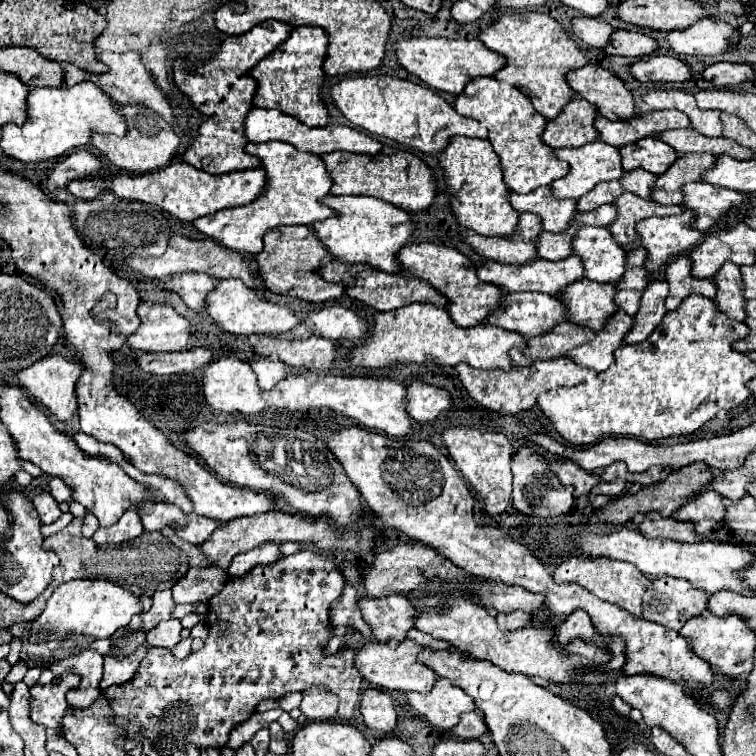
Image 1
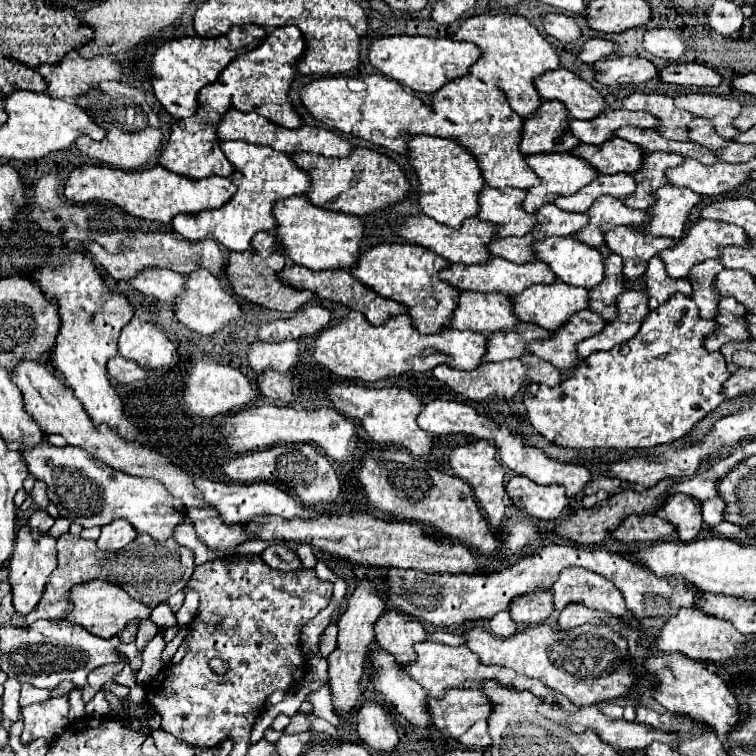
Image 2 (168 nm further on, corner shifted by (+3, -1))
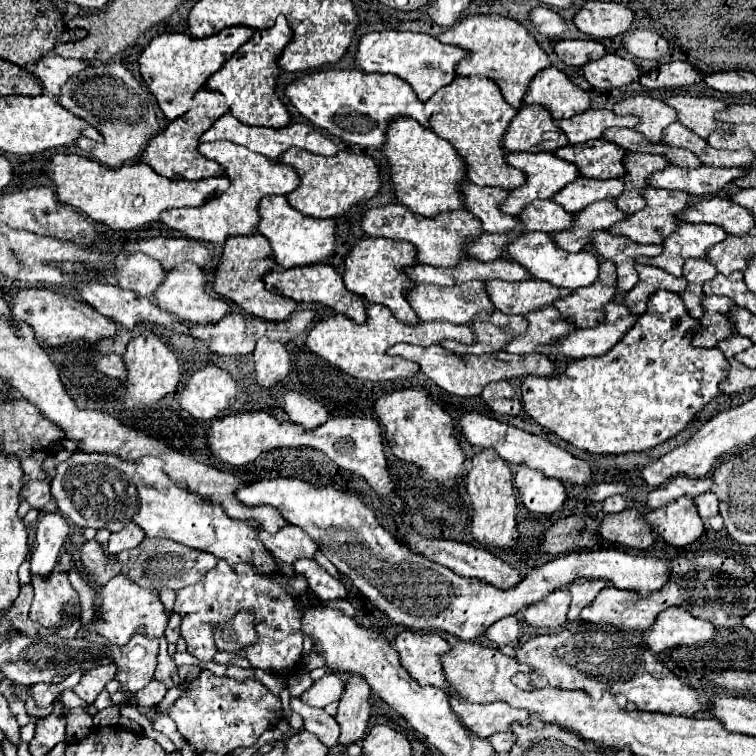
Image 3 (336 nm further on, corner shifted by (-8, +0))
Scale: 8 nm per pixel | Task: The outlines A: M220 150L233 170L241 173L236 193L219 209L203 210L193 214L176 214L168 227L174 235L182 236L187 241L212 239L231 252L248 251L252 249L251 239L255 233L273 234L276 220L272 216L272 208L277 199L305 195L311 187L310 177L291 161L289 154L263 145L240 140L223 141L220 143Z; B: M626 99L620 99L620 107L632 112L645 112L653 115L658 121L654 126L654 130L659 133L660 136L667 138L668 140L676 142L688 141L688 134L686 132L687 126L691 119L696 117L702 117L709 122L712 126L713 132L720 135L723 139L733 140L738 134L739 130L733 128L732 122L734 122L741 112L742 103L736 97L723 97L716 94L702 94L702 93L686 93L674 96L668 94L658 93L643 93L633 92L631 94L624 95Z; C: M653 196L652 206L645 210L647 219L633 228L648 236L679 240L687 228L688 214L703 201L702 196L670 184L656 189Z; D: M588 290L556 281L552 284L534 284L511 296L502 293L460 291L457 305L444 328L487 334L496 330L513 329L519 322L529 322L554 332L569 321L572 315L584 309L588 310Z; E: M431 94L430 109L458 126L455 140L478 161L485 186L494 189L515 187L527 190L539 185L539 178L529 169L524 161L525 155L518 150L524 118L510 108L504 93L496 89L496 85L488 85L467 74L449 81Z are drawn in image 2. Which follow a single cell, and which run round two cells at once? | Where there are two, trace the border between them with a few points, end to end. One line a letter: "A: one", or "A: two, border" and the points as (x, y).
A: one
B: two, border (674, 96), (672, 98), (673, 103), (678, 108), (689, 112), (694, 118)
C: one
D: two, border (510, 296), (511, 310), (519, 321)
E: one

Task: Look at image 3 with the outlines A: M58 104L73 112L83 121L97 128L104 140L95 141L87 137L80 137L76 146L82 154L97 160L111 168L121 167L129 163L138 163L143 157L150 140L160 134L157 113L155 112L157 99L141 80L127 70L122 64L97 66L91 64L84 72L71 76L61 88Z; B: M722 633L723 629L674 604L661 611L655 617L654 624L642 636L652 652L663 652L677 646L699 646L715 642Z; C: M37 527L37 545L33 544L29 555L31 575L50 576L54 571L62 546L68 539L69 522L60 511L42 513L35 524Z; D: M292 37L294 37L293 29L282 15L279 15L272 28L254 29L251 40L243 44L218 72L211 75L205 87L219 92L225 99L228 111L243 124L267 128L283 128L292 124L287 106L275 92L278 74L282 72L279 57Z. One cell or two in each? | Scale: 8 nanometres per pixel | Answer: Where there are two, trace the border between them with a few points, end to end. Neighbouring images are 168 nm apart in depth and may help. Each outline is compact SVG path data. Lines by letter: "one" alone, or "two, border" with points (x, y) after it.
A: one
B: one
C: one
D: one

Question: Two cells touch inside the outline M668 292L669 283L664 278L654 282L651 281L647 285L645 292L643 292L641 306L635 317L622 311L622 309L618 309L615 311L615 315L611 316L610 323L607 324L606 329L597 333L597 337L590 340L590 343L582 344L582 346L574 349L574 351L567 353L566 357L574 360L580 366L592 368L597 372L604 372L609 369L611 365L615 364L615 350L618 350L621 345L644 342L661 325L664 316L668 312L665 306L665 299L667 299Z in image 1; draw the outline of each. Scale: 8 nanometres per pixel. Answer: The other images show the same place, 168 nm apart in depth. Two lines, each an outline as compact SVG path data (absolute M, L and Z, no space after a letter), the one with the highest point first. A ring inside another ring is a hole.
M665 279L651 281L643 292L641 306L634 317L631 331L624 338L624 345L644 342L661 325L668 309L665 306L669 283Z
M618 309L615 315L611 316L606 329L597 333L597 337L590 340L590 343L582 344L574 351L567 353L566 357L580 366L604 372L615 364L615 350L624 345L624 338L633 328L633 324L634 317Z

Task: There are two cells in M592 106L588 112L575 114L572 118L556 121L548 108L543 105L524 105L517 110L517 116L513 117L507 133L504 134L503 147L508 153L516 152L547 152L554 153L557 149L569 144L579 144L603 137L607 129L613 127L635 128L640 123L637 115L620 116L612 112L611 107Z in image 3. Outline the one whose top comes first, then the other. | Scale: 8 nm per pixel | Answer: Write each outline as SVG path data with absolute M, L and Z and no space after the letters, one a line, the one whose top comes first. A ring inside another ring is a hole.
M540 104L519 108L503 138L503 147L508 153L554 153L569 144L567 135L559 129L558 121L551 116L548 108Z
M592 106L588 112L575 114L572 118L558 121L560 131L567 135L570 144L579 144L603 137L613 127L635 128L640 123L637 115L620 116L611 107Z

